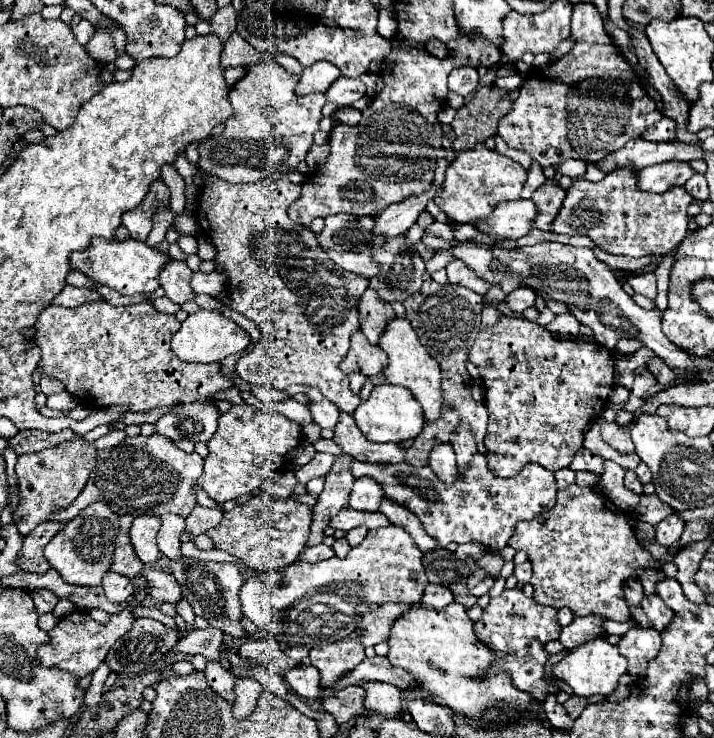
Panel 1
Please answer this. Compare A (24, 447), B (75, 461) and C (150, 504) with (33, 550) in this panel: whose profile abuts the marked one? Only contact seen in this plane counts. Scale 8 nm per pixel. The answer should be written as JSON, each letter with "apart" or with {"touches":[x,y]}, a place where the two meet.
{"A":"apart","B":{"touches":[35,527]},"C":{"touches":[56,521]}}

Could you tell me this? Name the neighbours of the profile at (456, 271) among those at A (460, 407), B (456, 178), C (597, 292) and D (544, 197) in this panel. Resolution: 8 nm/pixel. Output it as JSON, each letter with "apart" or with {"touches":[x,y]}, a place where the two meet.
{"A":{"touches":[467,287]},"B":"apart","C":{"touches":[475,272]},"D":"apart"}

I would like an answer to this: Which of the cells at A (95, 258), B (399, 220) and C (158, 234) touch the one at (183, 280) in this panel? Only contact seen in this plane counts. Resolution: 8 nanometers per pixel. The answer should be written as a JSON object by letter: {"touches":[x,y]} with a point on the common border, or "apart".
{"A":{"touches":[160,271]},"B":"apart","C":"apart"}

